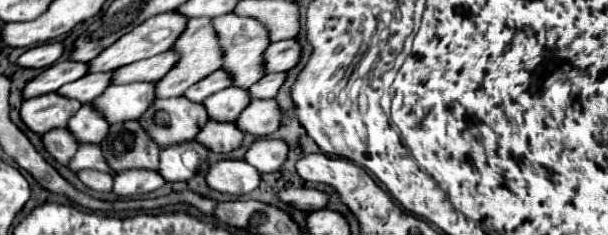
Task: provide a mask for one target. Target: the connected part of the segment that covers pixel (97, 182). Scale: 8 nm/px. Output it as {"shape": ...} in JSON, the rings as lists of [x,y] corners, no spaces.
{"shape":[[[82,170],[78,172],[80,180],[92,188],[92,190],[102,190],[102,192],[108,192],[112,190],[112,184],[114,184],[114,178],[106,172],[94,172],[94,170]]]}

